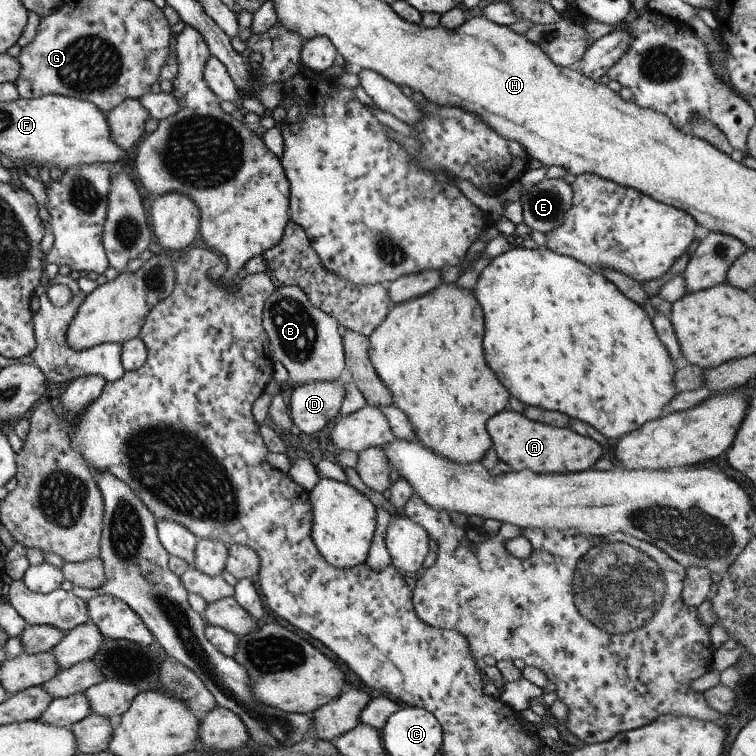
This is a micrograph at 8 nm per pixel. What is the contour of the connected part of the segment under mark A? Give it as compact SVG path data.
M504 410L492 416L486 428L499 460L506 462L514 471L528 469L542 474L582 472L603 458L604 448L596 440L568 427L560 428L530 420L524 413Z

